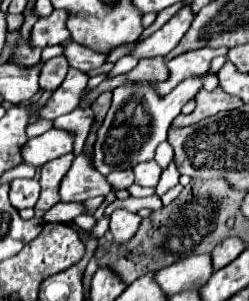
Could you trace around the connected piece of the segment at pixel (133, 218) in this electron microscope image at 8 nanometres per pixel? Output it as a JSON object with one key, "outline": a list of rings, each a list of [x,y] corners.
{"outline":[[[124,208],[114,210],[110,216],[110,232],[118,244],[122,244],[124,240],[130,240],[136,234],[138,226],[140,226],[140,216]]]}

